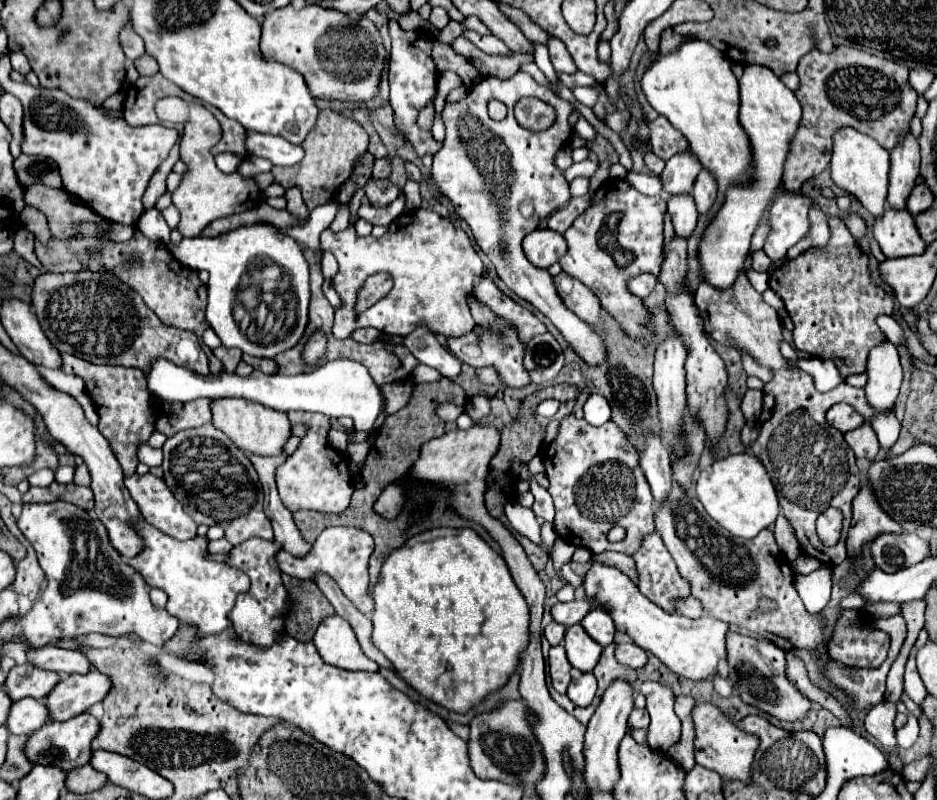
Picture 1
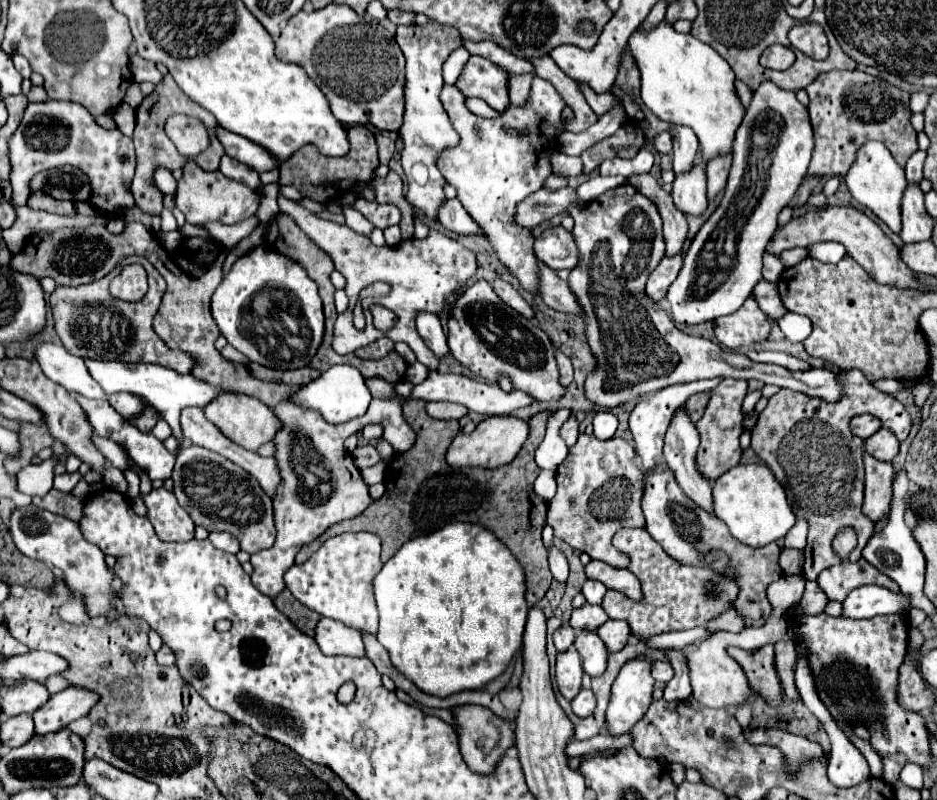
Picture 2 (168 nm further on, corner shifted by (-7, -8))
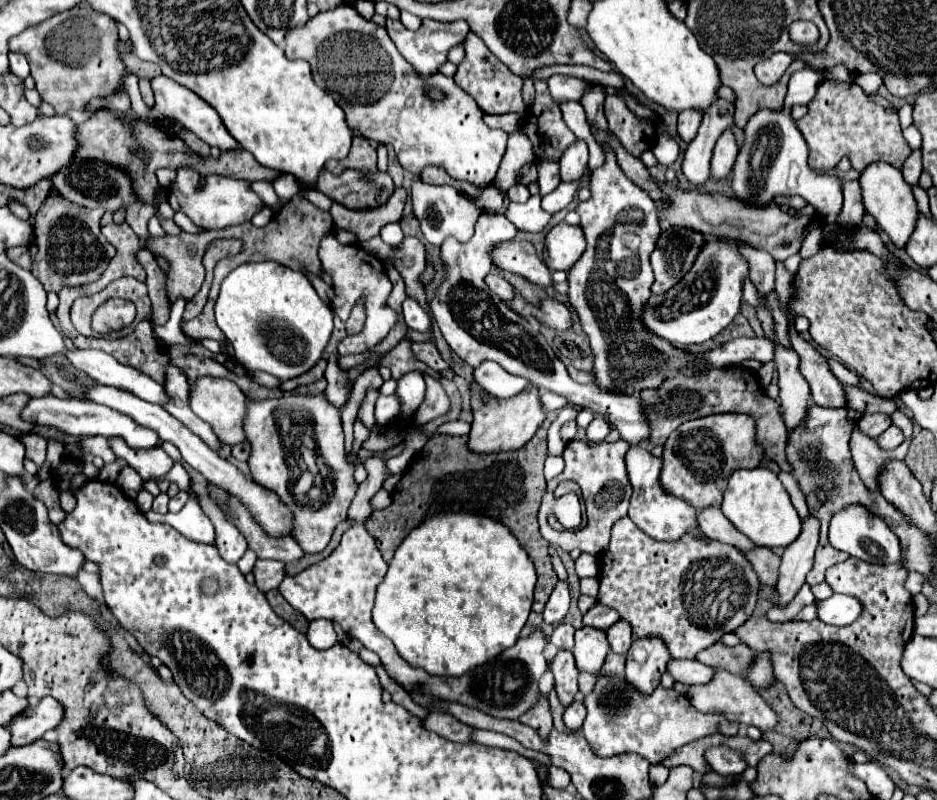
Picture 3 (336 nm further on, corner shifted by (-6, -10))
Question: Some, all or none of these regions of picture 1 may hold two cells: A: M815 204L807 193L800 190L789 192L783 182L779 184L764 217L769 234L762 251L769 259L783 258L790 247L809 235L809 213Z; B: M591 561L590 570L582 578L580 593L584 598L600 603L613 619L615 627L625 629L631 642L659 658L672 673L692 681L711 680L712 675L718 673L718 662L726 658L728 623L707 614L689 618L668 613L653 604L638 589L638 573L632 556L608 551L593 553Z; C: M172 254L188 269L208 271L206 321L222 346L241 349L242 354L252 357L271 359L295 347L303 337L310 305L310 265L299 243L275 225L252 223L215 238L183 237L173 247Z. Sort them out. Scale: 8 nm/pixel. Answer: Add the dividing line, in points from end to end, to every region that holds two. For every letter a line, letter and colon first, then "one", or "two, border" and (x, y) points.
A: one
B: two, border (592, 562), (599, 561), (616, 566), (637, 585)
C: one

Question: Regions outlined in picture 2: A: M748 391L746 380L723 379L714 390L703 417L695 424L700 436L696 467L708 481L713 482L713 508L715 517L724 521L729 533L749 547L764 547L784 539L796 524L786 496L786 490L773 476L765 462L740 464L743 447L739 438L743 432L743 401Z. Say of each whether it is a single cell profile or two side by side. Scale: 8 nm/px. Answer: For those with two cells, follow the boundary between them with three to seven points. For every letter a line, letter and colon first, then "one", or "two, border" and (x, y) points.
A: two, border (739, 464), (720, 474), (714, 482)

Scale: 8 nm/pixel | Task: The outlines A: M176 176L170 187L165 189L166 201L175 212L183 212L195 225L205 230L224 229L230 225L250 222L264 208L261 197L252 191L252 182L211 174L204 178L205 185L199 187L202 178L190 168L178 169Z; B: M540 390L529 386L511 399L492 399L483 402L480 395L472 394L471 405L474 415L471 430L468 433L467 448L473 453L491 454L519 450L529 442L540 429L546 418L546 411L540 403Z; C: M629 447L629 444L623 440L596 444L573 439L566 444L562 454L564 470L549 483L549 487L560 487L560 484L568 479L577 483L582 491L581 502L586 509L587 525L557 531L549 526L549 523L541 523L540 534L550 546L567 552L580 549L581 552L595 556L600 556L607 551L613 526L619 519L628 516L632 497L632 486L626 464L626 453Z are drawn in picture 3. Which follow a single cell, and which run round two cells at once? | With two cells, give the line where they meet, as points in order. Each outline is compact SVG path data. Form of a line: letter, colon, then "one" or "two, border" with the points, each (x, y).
A: one
B: one
C: one

